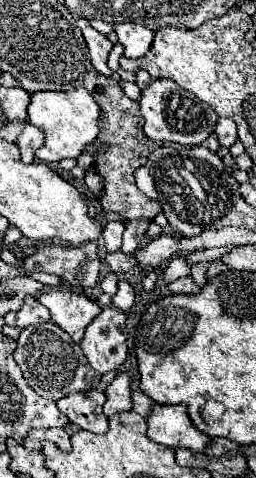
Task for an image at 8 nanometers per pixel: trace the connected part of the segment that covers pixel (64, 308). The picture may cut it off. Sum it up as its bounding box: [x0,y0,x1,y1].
[37,290,101,342]

